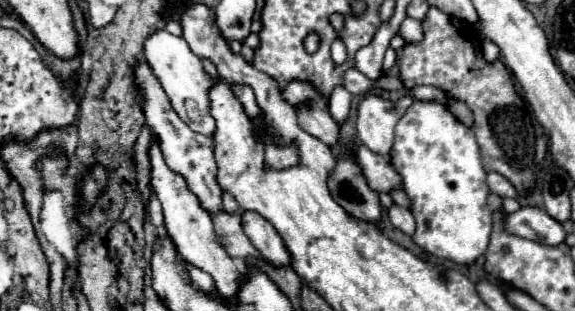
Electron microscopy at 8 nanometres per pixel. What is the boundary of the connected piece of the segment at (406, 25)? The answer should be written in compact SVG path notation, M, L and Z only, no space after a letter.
M405 18L401 22L401 28L399 28L399 36L411 44L411 42L419 42L419 38L423 38L423 26L419 20L415 18Z

